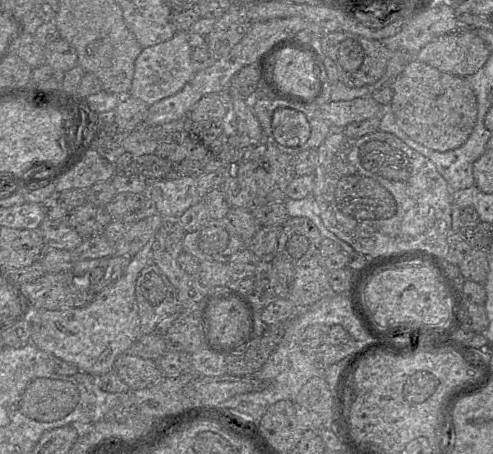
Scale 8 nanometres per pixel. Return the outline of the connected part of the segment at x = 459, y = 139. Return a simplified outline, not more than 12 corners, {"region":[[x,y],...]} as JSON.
{"region":[[414,57],[388,108],[419,144],[446,152],[472,133],[465,78]]}

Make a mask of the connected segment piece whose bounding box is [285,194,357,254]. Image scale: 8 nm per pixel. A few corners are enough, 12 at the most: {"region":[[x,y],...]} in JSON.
{"region":[[312,194],[300,200],[287,199],[289,217],[306,217],[321,235],[338,243],[347,254],[357,252],[324,225]]}

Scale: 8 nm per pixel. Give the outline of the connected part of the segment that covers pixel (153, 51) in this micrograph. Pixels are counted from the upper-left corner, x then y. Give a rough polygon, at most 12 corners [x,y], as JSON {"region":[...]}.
{"region":[[189,32],[143,48],[129,95],[148,106],[195,74]]}

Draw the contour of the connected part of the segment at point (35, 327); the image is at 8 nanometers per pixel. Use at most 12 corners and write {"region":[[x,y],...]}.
{"region":[[149,242],[88,305],[35,310],[30,343],[95,377],[142,335]]}

